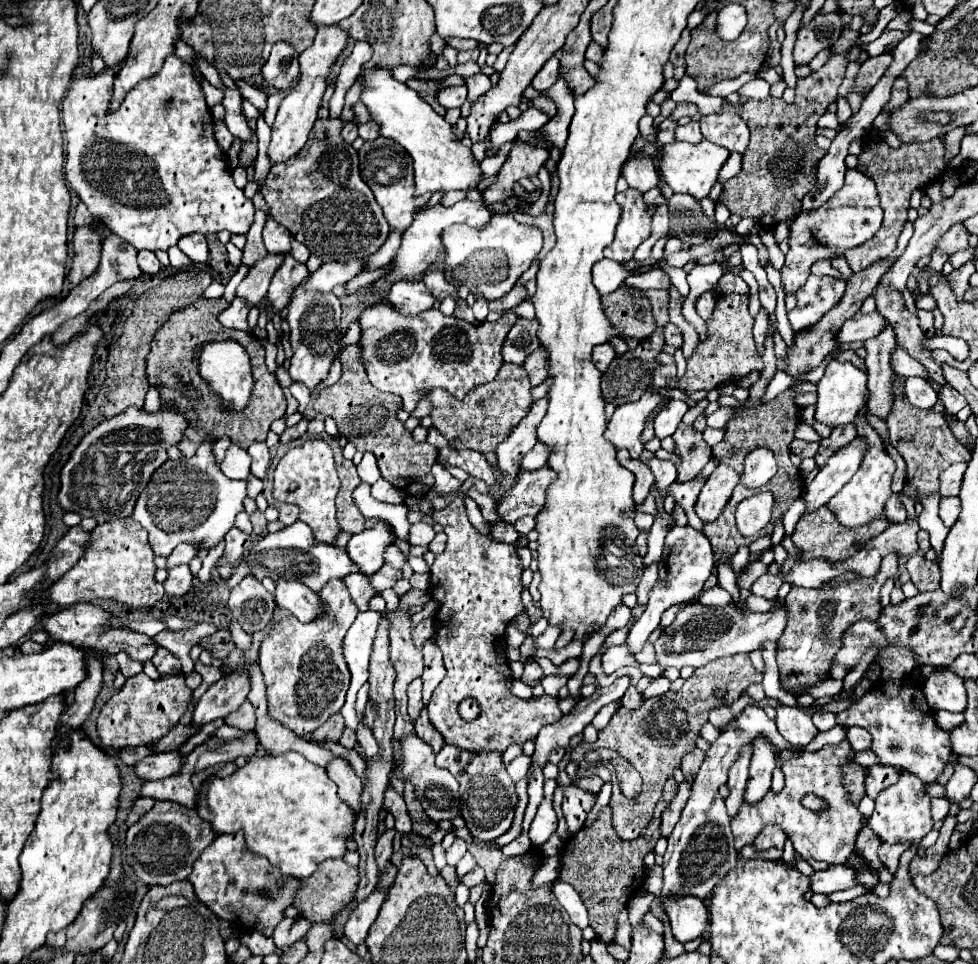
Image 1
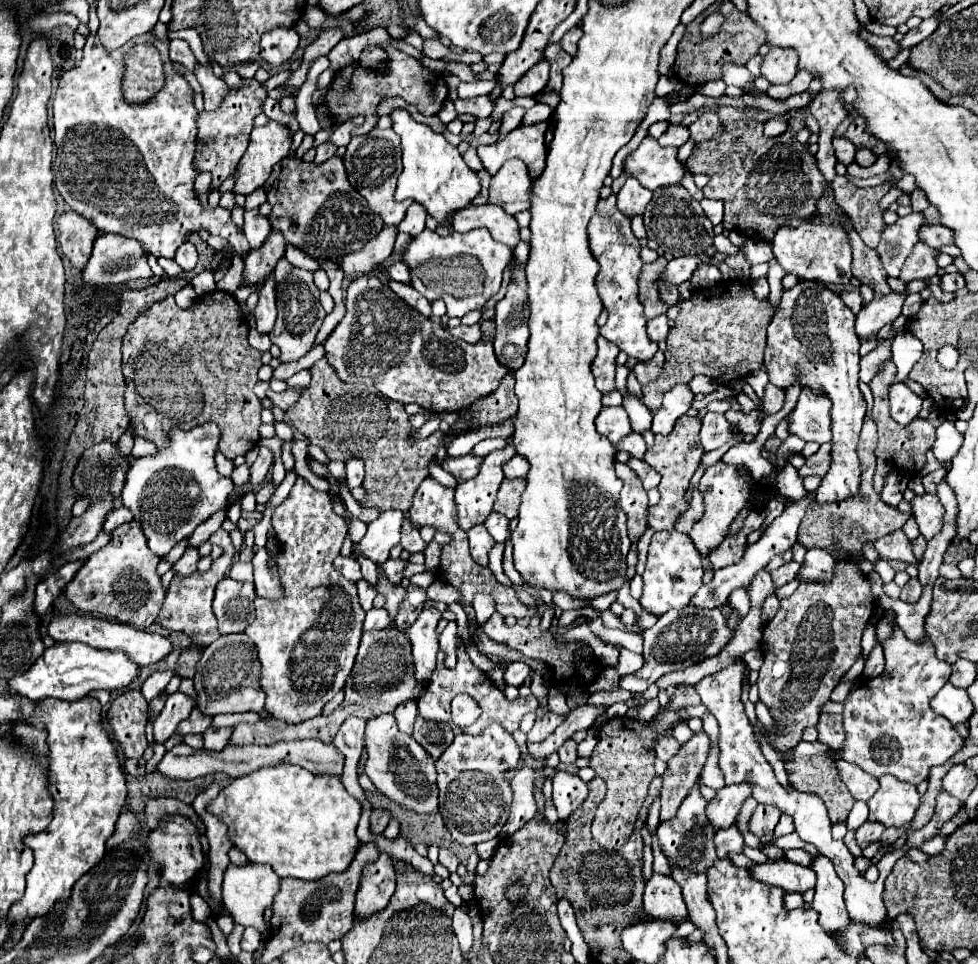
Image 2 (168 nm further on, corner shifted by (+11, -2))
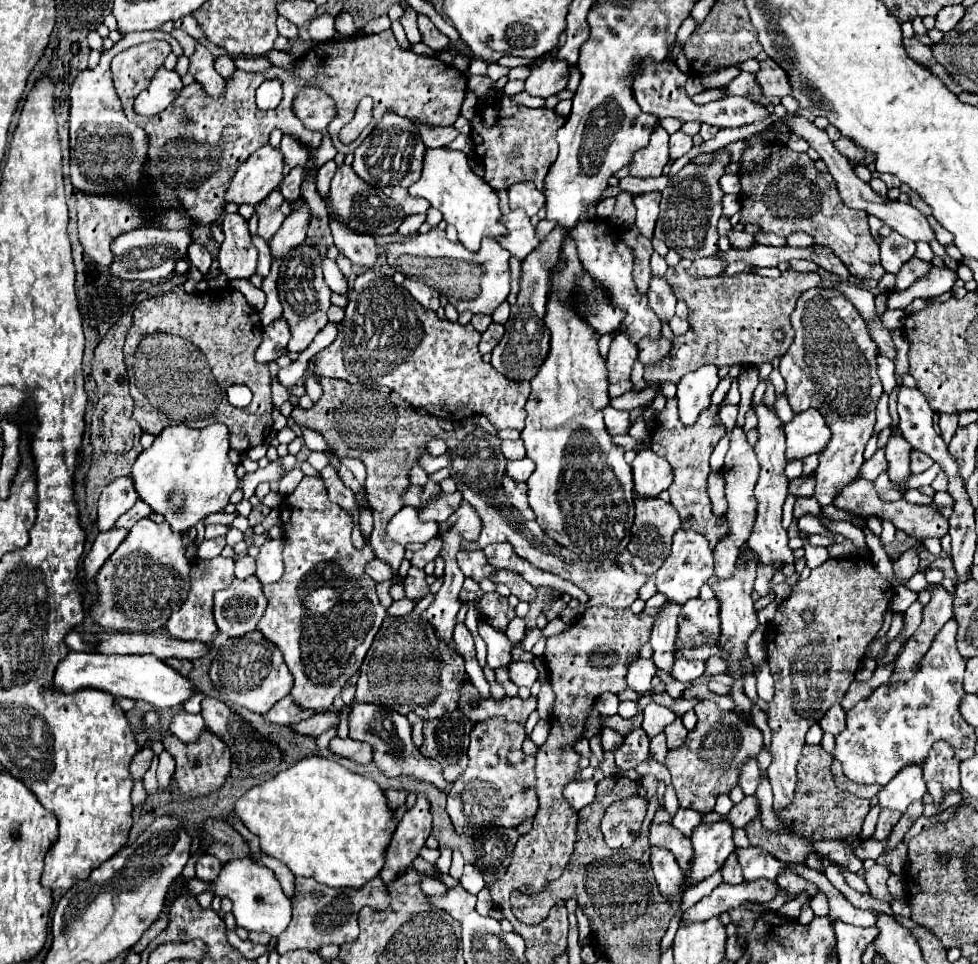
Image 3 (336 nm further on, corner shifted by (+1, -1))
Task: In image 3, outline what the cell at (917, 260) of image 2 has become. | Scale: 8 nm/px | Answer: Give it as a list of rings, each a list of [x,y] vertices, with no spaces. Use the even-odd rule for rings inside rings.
[[[911,257],[903,267],[901,271],[897,273],[897,283],[893,287],[893,291],[903,291],[907,289],[909,285],[913,285],[917,279],[921,279],[927,269],[931,269],[931,263],[925,263],[925,261],[919,261],[917,257]]]

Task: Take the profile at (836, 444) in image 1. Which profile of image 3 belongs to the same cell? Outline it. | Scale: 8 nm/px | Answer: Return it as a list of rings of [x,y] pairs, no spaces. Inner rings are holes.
[[[811,475],[809,479],[799,477],[799,479],[795,479],[795,481],[789,483],[789,493],[791,493],[793,497],[813,497],[813,489],[815,489],[815,479],[813,479],[813,475]]]

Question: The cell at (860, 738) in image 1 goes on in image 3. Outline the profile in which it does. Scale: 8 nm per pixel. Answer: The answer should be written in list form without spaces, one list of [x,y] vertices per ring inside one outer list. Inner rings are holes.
[[[839,703],[833,705],[833,707],[829,707],[827,713],[823,715],[823,719],[819,721],[819,725],[821,725],[821,729],[825,733],[831,733],[831,735],[841,733],[843,725],[845,725],[845,711],[843,711],[843,707]]]

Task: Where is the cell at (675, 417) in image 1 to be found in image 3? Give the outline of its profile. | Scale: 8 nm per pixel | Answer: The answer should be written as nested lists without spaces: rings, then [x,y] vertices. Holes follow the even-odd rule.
[[[703,365],[693,373],[687,373],[677,383],[677,401],[679,401],[679,419],[685,425],[693,425],[699,413],[711,405],[711,395],[717,389],[721,377],[715,365]]]

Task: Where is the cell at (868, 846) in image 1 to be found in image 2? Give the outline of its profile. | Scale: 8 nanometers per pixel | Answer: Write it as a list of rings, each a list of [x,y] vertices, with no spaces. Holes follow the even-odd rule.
[[[865,822],[861,828],[855,830],[855,840],[857,840],[857,844],[859,844],[861,848],[867,848],[871,842],[877,842],[877,840],[881,838],[883,830],[885,830],[885,828],[877,826],[875,822]]]

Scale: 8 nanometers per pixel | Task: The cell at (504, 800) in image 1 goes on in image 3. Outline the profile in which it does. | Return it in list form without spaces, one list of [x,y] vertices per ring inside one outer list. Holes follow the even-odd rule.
[[[491,717],[487,721],[481,721],[471,731],[471,745],[469,745],[469,765],[465,769],[465,775],[461,781],[455,781],[451,785],[451,791],[447,793],[447,813],[453,821],[453,827],[457,833],[465,833],[475,837],[481,829],[489,825],[501,825],[501,827],[517,827],[527,819],[533,819],[539,809],[537,793],[535,793],[535,757],[529,757],[523,753],[521,745],[525,741],[525,727],[523,723],[511,723],[503,717]]]

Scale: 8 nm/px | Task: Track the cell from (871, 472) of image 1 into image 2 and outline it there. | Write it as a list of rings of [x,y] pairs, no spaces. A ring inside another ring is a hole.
[[[801,280],[791,290],[783,292],[777,314],[767,328],[765,370],[771,384],[787,390],[795,376],[801,376],[801,386],[813,386],[829,394],[833,402],[833,450],[831,468],[817,488],[817,502],[841,502],[857,496],[861,484],[861,462],[857,456],[859,432],[865,416],[865,398],[857,388],[859,382],[859,338],[855,334],[855,314],[843,300],[823,284]]]

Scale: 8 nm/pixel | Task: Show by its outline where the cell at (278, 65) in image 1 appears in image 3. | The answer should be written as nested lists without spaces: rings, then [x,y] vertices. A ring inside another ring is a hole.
[[[277,17],[277,29],[279,29],[279,35],[283,35],[287,39],[297,39],[299,37],[297,27],[291,21],[287,21],[285,17]]]

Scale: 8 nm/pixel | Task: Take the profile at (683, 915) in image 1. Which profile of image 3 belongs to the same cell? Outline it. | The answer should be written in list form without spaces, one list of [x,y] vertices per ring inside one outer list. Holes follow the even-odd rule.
[[[651,845],[649,851],[651,851],[649,861],[651,861],[651,869],[659,885],[659,891],[665,897],[681,897],[683,895],[683,871],[677,865],[673,853],[657,845]]]

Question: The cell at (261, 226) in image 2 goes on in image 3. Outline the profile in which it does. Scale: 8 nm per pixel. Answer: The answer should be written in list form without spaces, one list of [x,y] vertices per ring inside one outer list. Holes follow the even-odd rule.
[[[279,189],[271,191],[271,197],[265,197],[259,205],[257,205],[257,217],[259,217],[259,235],[269,241],[277,229],[281,227],[285,215],[281,213],[281,203],[283,203],[283,195]]]

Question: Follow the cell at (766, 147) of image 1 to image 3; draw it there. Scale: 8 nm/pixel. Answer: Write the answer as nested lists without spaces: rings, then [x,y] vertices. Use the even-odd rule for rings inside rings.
[[[757,135],[751,137],[751,147],[745,151],[741,157],[743,167],[739,169],[739,179],[741,179],[741,223],[759,223],[763,231],[767,233],[777,233],[781,237],[787,237],[791,233],[803,231],[815,237],[815,243],[827,245],[839,255],[839,259],[845,263],[851,275],[861,277],[861,279],[875,279],[879,281],[885,275],[885,269],[879,263],[879,243],[871,237],[869,233],[869,223],[867,223],[867,213],[855,211],[847,205],[843,205],[835,181],[829,173],[821,173],[811,157],[807,153],[797,153],[787,149],[785,145],[779,143],[763,143]]]

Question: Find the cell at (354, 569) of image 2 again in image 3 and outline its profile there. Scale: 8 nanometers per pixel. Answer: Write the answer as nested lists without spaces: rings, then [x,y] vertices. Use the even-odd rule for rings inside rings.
[[[373,559],[373,561],[367,565],[365,573],[367,573],[373,581],[377,581],[377,583],[387,581],[387,579],[393,579],[391,565],[387,565],[387,563],[385,563],[385,561],[381,561],[381,559]]]

